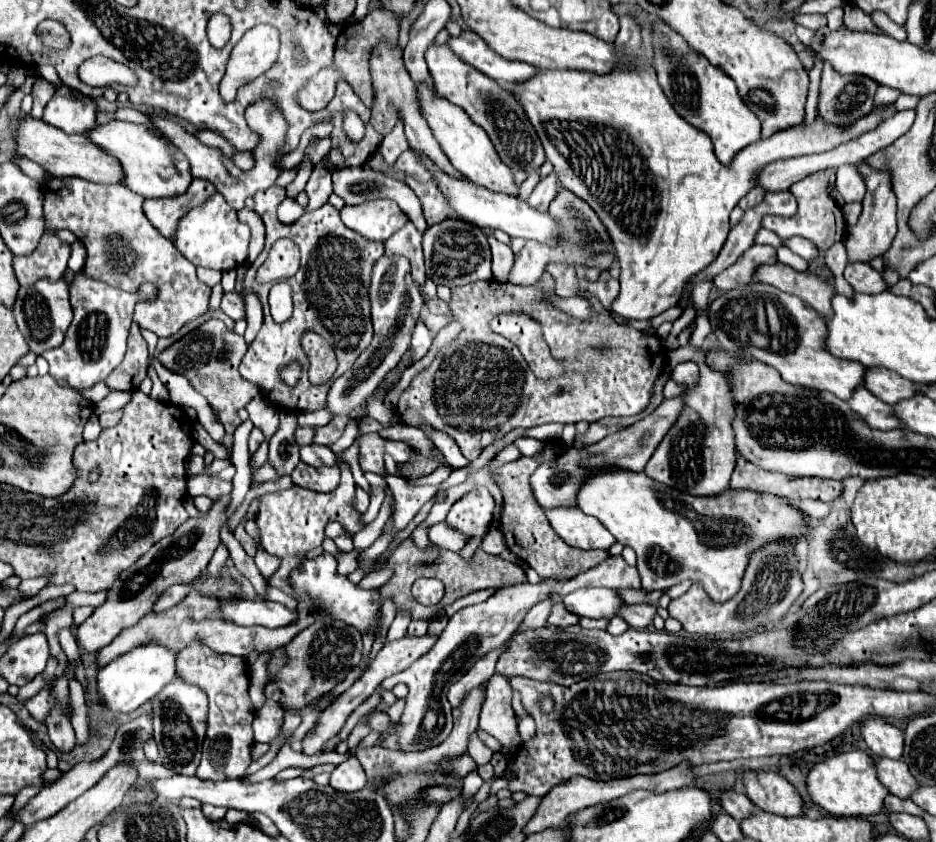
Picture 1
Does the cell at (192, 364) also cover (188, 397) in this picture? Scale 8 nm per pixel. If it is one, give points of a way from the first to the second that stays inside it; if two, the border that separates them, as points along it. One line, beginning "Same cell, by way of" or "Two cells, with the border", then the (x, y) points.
Two cells, with the border (172, 370), (172, 372), (178, 372), (178, 374), (182, 374), (184, 378), (187, 378), (192, 388), (208, 401)

